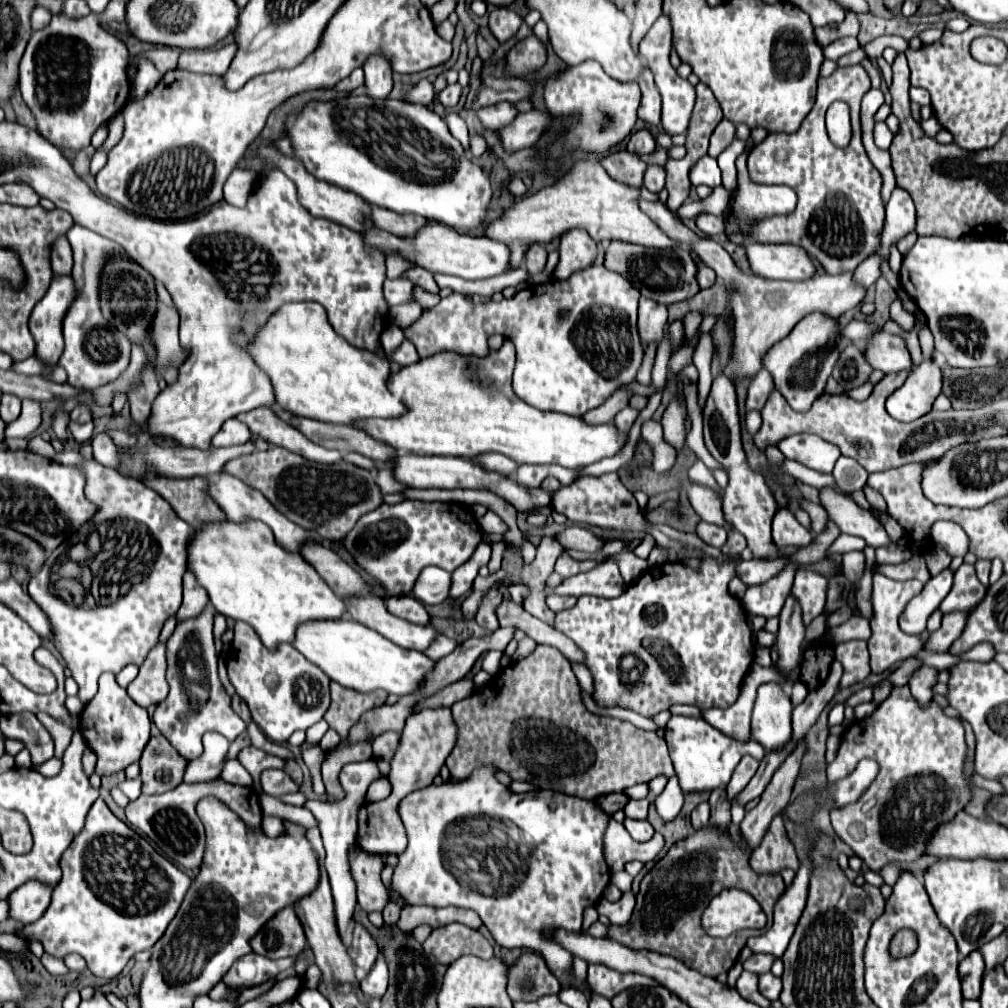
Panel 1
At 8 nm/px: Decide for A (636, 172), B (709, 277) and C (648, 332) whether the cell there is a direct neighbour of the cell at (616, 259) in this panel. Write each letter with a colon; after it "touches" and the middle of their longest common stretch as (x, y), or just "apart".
A: apart
B: touches (697, 272)
C: touches (654, 300)

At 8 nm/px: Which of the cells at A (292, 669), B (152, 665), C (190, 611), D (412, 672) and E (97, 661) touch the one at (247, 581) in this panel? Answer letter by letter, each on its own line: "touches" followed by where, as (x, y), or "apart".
A: touches (260, 638)
B: apart
C: touches (199, 584)
D: touches (313, 619)
E: touches (186, 549)

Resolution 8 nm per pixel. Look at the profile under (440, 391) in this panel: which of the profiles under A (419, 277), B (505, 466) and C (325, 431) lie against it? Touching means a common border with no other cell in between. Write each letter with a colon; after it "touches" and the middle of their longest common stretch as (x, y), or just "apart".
A: apart
B: touches (497, 452)
C: touches (374, 438)

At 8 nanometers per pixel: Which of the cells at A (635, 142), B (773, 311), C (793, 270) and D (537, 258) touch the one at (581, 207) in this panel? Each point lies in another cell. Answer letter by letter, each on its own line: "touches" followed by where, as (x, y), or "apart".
A: apart
B: touches (656, 225)
C: apart
D: touches (529, 247)

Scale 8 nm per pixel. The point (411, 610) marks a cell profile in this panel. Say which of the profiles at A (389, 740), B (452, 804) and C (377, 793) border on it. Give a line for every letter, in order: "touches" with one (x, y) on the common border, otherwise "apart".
A: apart
B: apart
C: apart

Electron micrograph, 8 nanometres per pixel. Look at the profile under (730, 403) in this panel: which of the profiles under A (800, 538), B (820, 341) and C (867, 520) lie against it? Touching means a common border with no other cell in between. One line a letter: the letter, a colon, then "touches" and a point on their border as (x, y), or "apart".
A: touches (770, 530)
B: apart
C: apart

